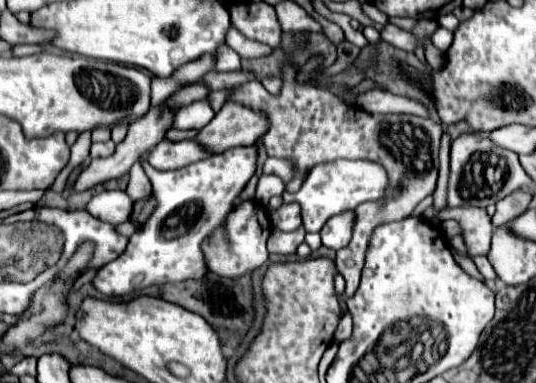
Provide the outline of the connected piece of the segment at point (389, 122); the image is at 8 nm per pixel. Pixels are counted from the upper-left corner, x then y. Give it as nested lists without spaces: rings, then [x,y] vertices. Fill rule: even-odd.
[[[283,66],[281,68],[281,80],[283,86],[279,90],[279,94],[269,94],[259,82],[247,82],[243,86],[237,88],[237,92],[231,96],[231,100],[241,102],[245,106],[251,106],[255,110],[263,110],[269,116],[269,130],[263,136],[263,146],[267,148],[269,156],[277,156],[277,158],[289,158],[297,164],[297,176],[287,184],[287,192],[297,192],[303,184],[303,172],[307,168],[313,168],[317,164],[327,164],[327,162],[335,162],[339,158],[349,158],[349,160],[373,160],[379,162],[387,168],[387,174],[391,178],[391,186],[395,190],[387,192],[387,198],[381,202],[365,202],[361,204],[355,214],[355,236],[351,238],[351,244],[347,248],[337,250],[337,270],[339,274],[345,278],[347,288],[345,288],[345,296],[353,296],[359,280],[361,280],[361,268],[365,262],[365,252],[371,240],[371,234],[375,230],[375,226],[387,224],[387,222],[397,222],[407,218],[413,208],[429,194],[433,194],[435,190],[435,182],[437,182],[437,170],[439,170],[439,140],[443,134],[441,124],[427,120],[427,118],[419,118],[419,116],[411,116],[411,114],[371,114],[365,112],[363,108],[357,108],[353,104],[345,104],[339,96],[331,96],[331,92],[309,86],[309,84],[301,84],[297,82],[295,70],[291,66]]]

